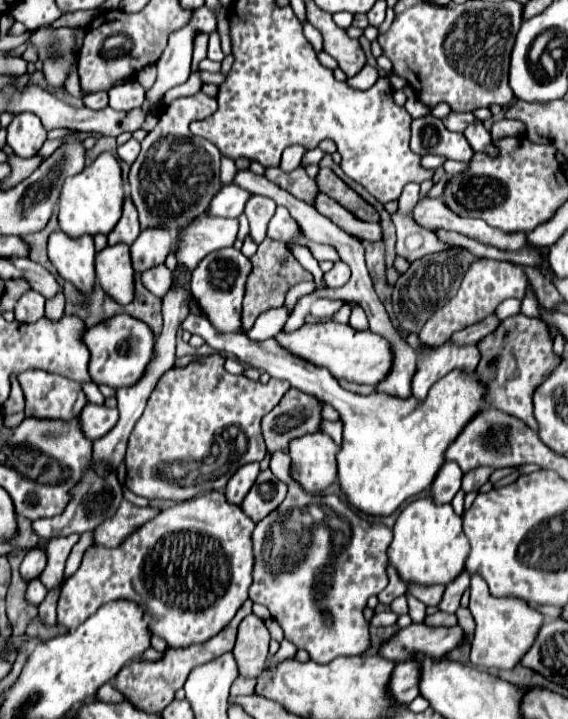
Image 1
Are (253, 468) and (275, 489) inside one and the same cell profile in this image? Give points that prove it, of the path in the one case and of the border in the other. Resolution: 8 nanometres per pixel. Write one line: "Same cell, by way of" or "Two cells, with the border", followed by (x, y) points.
Two cells, with the border (240, 505), (248, 491), (252, 488), (252, 485), (256, 482), (261, 470)

